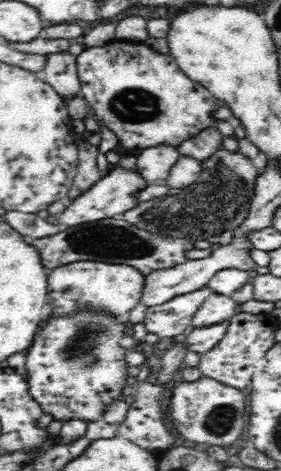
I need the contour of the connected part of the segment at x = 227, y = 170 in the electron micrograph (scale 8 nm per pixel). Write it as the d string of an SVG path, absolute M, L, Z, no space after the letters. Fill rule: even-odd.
M219 149L201 163L203 172L197 182L182 191L167 191L163 196L139 202L121 213L120 218L137 228L190 241L207 240L211 244L229 246L238 226L247 218L255 190L257 168L242 153Z

